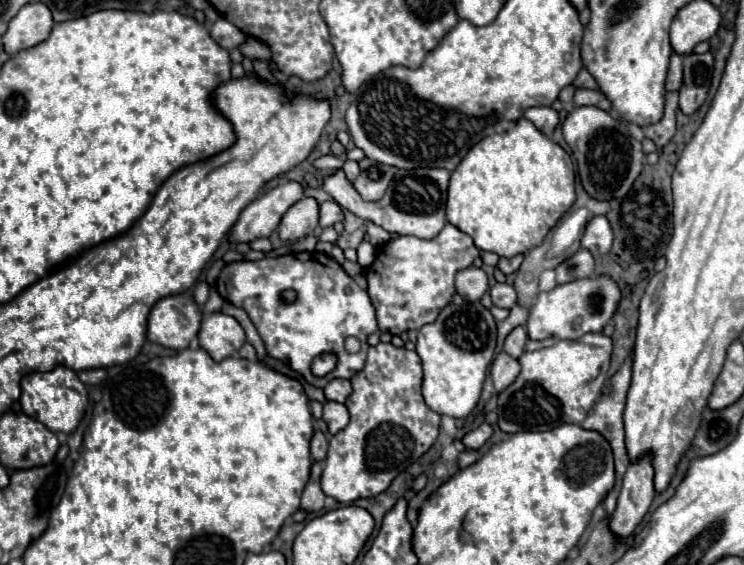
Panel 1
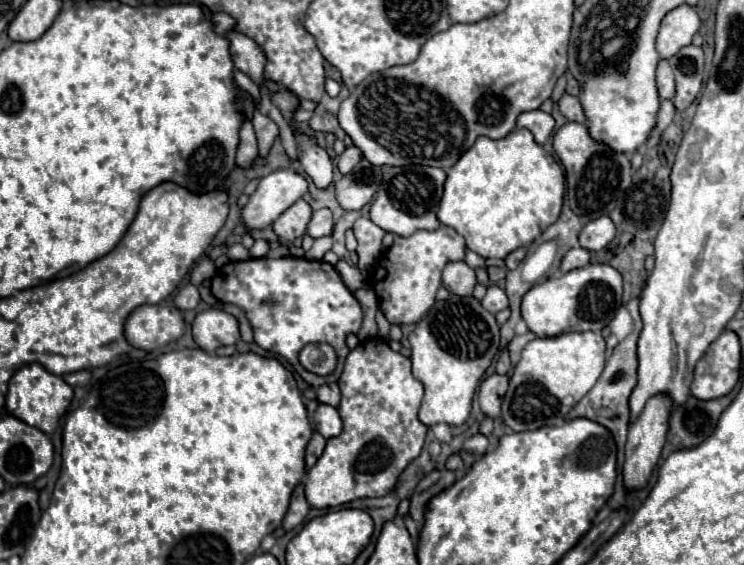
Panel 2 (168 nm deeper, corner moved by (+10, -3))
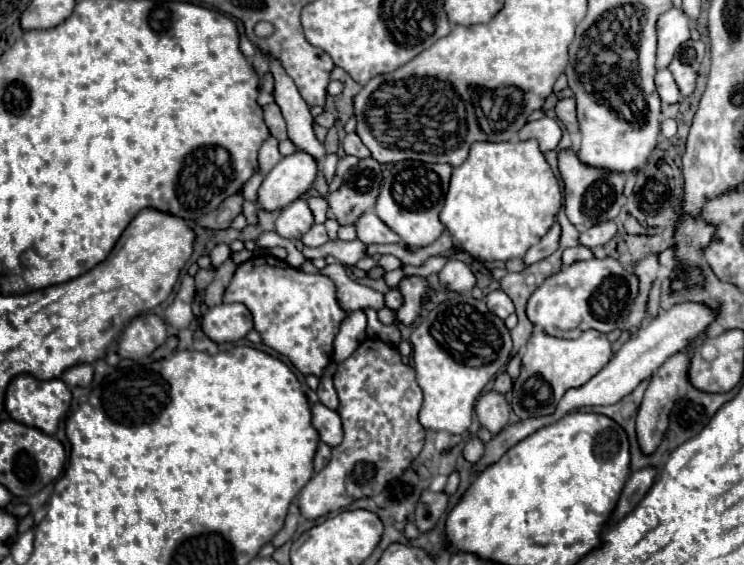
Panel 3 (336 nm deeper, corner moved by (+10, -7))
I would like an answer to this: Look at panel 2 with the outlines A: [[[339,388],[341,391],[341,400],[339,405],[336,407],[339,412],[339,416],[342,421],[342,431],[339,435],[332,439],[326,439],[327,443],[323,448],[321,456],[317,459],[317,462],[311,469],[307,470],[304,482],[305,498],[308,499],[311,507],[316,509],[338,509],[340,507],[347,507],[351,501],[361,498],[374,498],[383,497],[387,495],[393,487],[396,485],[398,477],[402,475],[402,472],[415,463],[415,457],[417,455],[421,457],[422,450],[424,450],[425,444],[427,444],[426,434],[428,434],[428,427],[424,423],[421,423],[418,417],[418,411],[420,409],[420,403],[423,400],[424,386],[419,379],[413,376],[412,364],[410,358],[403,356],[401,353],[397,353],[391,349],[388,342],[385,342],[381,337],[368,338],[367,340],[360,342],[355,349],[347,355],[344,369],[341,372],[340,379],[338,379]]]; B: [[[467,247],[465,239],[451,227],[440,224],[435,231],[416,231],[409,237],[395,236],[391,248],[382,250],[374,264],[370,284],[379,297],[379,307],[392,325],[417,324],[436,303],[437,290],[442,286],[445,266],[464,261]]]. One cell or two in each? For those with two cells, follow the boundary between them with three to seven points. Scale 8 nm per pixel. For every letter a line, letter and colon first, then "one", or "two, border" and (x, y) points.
A: one
B: one

